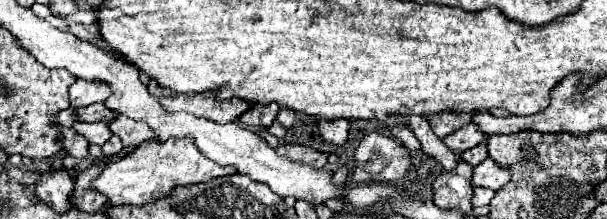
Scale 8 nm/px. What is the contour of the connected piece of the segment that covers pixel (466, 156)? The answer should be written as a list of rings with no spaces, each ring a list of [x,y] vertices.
[[[480,143],[480,145],[476,145],[476,147],[472,147],[472,149],[466,149],[464,153],[460,153],[460,161],[468,163],[468,165],[472,165],[472,167],[478,165],[478,163],[482,163],[486,157],[488,157],[486,143]]]

